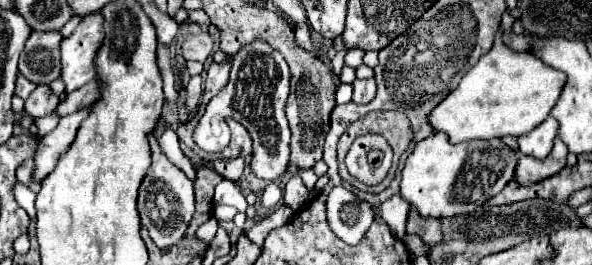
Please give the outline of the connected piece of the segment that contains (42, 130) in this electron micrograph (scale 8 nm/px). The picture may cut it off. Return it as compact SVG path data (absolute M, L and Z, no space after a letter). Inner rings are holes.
M50 114L46 118L38 118L34 124L38 126L38 138L42 138L42 136L46 136L58 124L58 116L56 114Z

